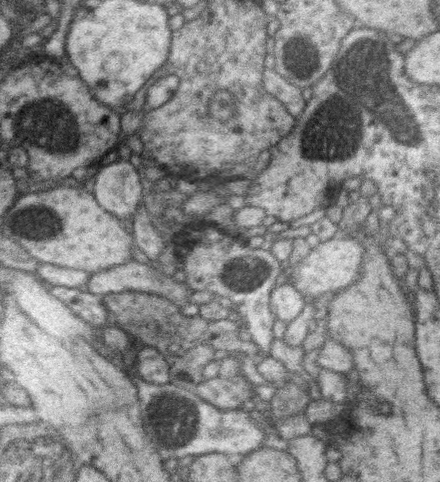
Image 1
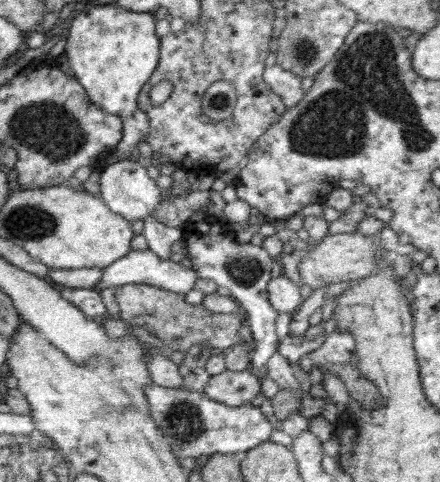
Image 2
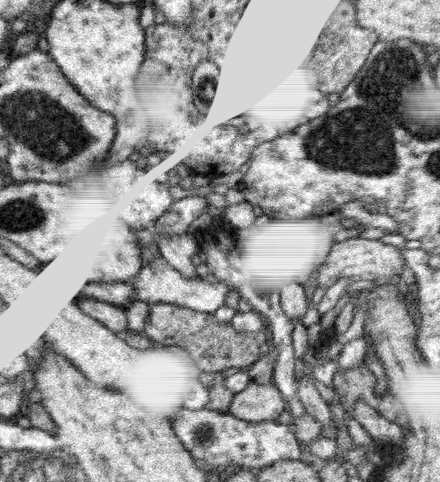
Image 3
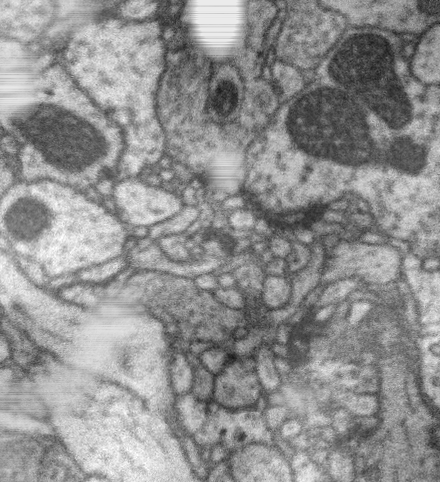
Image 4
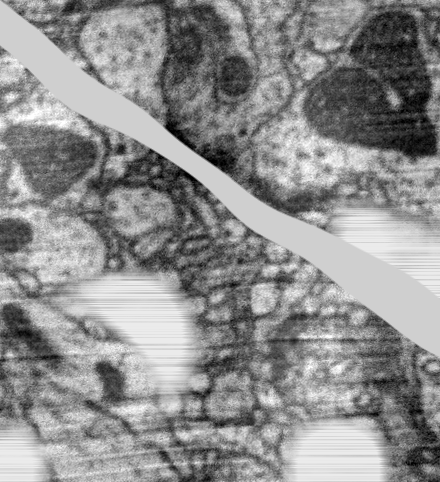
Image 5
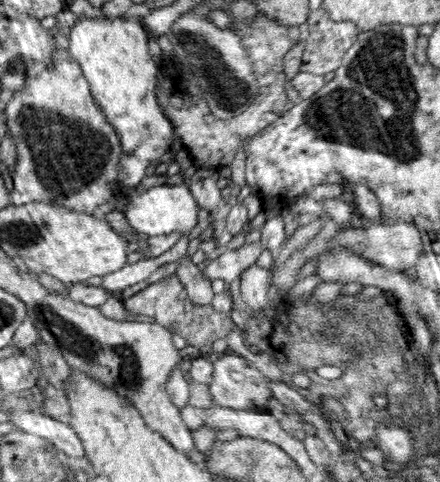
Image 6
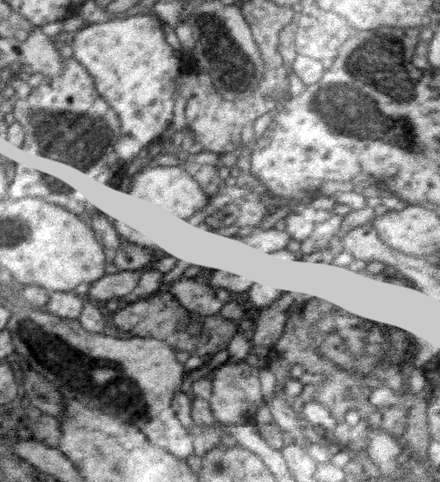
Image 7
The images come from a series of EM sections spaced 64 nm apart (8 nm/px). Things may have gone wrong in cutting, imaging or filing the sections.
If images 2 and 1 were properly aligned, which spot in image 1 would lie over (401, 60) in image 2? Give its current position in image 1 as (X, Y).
(397, 66)

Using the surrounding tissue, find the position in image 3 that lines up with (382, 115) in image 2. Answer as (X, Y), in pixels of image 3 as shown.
(409, 136)

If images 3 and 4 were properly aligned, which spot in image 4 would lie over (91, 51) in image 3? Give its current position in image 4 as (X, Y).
(111, 66)

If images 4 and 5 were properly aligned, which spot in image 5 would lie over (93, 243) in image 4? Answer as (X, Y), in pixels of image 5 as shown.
(81, 257)

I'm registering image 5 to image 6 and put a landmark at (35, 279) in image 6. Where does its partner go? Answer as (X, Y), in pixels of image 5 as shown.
(15, 282)

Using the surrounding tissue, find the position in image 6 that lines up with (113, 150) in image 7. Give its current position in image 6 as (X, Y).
(116, 170)

